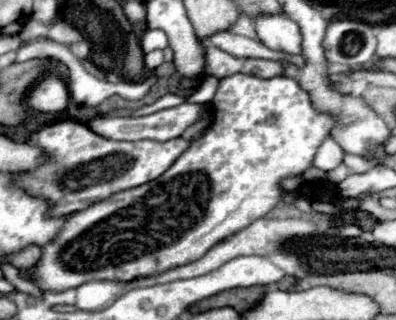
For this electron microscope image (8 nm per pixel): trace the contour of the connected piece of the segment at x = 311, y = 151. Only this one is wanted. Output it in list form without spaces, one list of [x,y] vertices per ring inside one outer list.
[[[232,74],[232,76],[226,76],[226,78],[220,78],[218,80],[218,88],[216,88],[216,94],[210,102],[210,108],[214,112],[212,116],[212,124],[208,126],[208,130],[190,142],[188,150],[184,150],[178,160],[156,180],[152,182],[146,182],[144,186],[136,186],[136,188],[130,188],[130,190],[122,190],[122,192],[116,192],[112,194],[110,198],[106,198],[104,202],[96,202],[92,206],[88,206],[86,210],[80,210],[80,212],[74,212],[70,214],[58,236],[52,238],[50,242],[46,242],[40,250],[40,258],[38,262],[28,268],[28,274],[30,274],[30,280],[44,292],[64,292],[64,290],[70,290],[70,288],[78,288],[90,280],[116,280],[116,282],[132,282],[132,280],[140,280],[140,278],[148,278],[148,276],[158,276],[158,274],[164,274],[176,266],[184,266],[188,262],[194,262],[198,260],[200,256],[204,256],[216,242],[222,242],[224,238],[248,228],[254,220],[258,218],[264,218],[284,196],[284,188],[282,188],[282,180],[284,178],[294,178],[294,176],[302,176],[314,162],[314,156],[320,148],[320,144],[330,138],[332,134],[332,128],[338,124],[338,116],[336,114],[330,114],[330,112],[318,112],[314,108],[314,102],[310,98],[310,94],[292,78],[286,78],[286,76],[274,76],[274,78],[258,78],[258,76],[248,76],[248,74]]]

